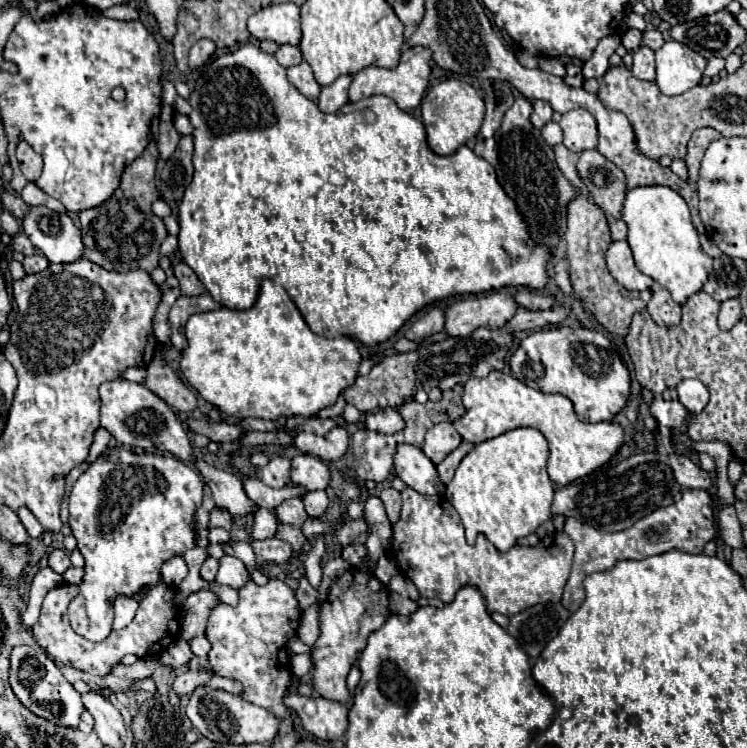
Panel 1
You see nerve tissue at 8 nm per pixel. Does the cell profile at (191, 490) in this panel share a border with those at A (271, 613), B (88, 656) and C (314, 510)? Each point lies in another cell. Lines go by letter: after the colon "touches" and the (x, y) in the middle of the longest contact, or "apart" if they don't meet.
A: apart
B: touches (75, 631)
C: apart

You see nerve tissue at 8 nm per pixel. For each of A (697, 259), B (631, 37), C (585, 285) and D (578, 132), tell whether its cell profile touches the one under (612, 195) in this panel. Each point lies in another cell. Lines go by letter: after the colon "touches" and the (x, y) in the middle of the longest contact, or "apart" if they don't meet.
A: touches (622, 203)
B: apart
C: touches (598, 205)
D: touches (587, 149)

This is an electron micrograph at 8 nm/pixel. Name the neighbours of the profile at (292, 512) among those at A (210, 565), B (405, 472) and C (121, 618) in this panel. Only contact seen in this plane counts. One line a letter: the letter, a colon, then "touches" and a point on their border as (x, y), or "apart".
A: apart
B: apart
C: apart

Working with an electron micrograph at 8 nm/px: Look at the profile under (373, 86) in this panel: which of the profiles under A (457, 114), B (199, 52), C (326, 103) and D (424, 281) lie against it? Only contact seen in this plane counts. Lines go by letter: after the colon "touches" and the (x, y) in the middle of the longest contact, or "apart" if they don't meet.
A: touches (422, 97)
B: apart
C: touches (348, 89)
D: touches (387, 97)

